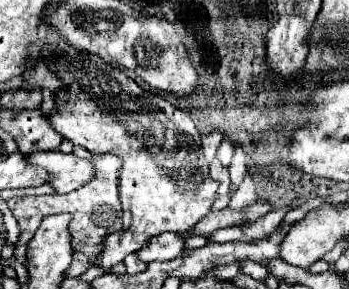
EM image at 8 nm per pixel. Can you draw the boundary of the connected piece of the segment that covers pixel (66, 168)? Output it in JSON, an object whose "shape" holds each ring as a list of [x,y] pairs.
{"shape":[[[44,151],[44,153],[32,153],[26,159],[30,165],[40,167],[52,175],[50,185],[56,189],[56,193],[74,191],[86,185],[94,175],[90,161],[78,159],[74,153]]]}

